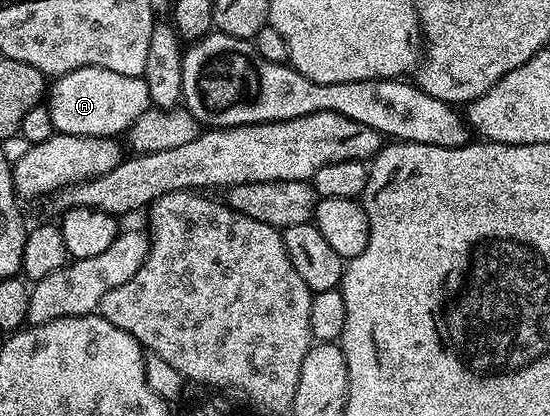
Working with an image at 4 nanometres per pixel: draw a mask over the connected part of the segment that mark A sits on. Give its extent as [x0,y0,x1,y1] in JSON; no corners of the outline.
[47,67,151,138]

